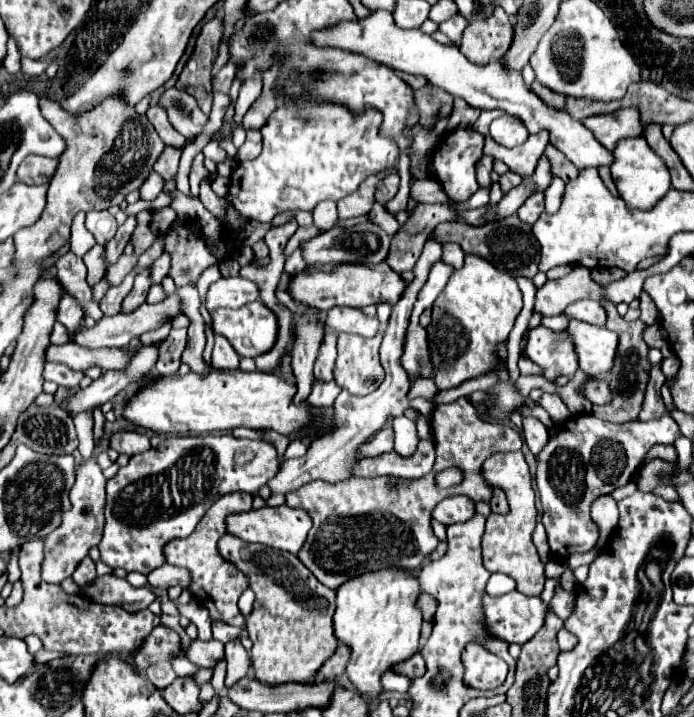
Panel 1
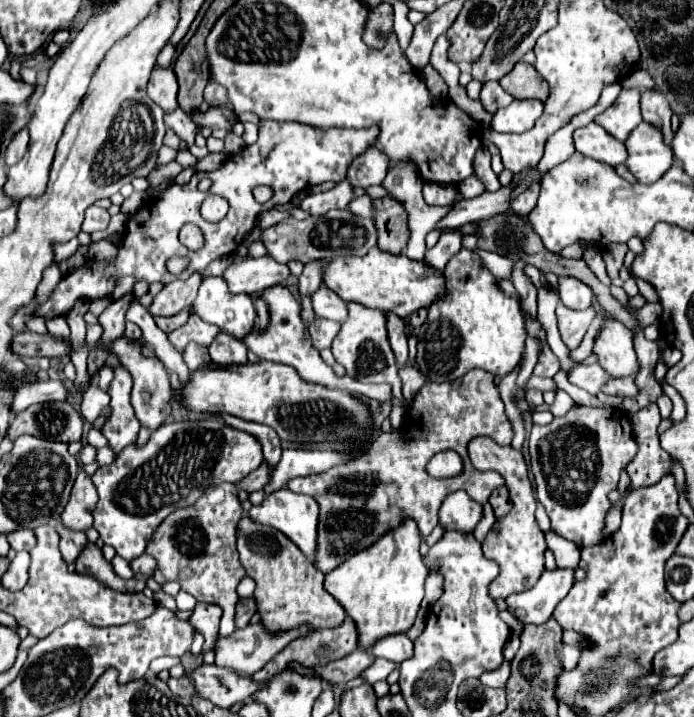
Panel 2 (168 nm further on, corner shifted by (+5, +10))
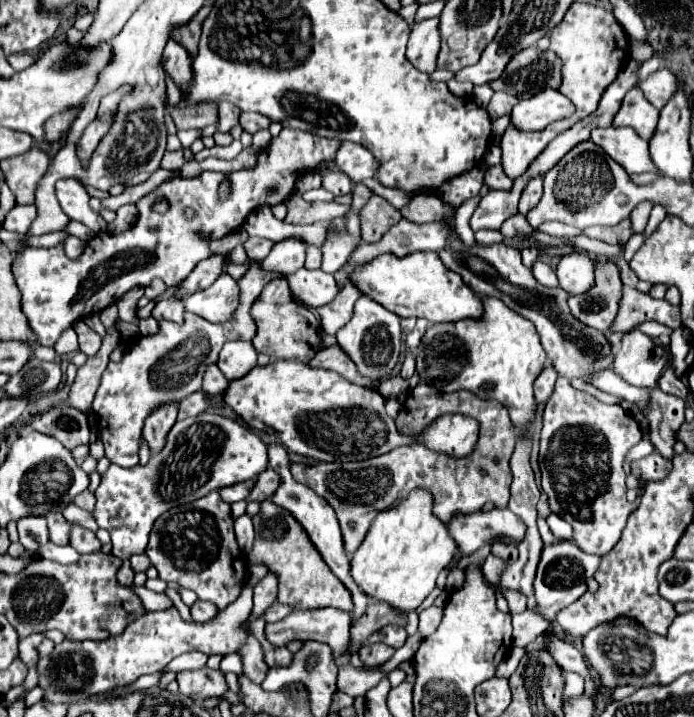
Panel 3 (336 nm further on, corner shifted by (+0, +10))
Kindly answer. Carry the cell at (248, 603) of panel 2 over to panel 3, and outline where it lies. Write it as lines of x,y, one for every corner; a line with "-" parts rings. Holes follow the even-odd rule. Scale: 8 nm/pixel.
267,573
257,585
255,585
255,605
253,605
253,611
251,611
251,621
253,619
257,619
257,617
261,617
263,613
265,613
265,609
267,607
271,607
273,603
275,603
275,599
277,599
277,585
279,585
279,581
277,581
277,575
275,573

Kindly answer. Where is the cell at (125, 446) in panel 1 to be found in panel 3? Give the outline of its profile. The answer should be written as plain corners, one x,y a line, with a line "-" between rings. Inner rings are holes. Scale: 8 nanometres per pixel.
259,261
249,263
247,273
237,281
241,295
239,305
229,321
209,323
193,313
185,313
185,321
181,325
173,321
159,321
159,331
155,335
137,337
127,347
121,361
111,361
107,365
93,401
93,411
99,417
105,457
111,463
119,467
135,467
139,463
145,417
161,405
171,403
171,395
175,395
175,403
179,403
181,399
199,391
203,373
217,361
217,355
227,341
251,341
255,337
257,327
249,313
251,305
261,295
265,285
277,277
281,275
265,271

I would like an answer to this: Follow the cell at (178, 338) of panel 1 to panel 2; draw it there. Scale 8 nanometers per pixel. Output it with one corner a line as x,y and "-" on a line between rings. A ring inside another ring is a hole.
182,309
180,313
170,315
170,317
154,317
154,321
156,321
156,325
158,325
164,333
172,333
172,331
176,331
178,327
182,327
184,321
188,321
188,315
190,315
190,311
188,311
188,309

